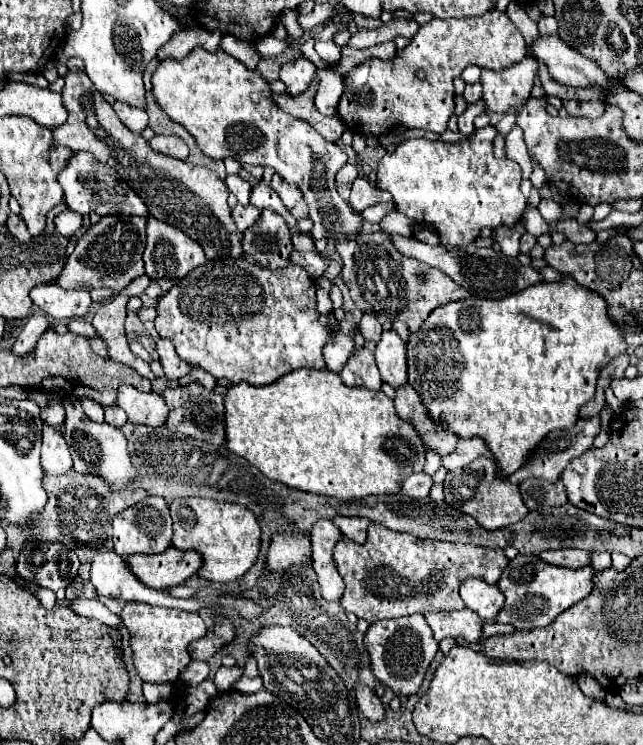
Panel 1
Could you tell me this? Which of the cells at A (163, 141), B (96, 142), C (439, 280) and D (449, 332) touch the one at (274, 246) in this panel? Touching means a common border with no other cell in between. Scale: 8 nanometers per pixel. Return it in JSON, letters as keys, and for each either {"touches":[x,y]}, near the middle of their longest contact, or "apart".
{"A":"apart","B":{"touches":[241,243]},"C":"apart","D":"apart"}

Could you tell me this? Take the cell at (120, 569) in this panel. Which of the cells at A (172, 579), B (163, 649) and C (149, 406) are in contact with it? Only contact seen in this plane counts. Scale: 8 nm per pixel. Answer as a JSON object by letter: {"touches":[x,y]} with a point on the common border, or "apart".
{"A":{"touches":[141,580]},"B":{"touches":[163,606]},"C":"apart"}

